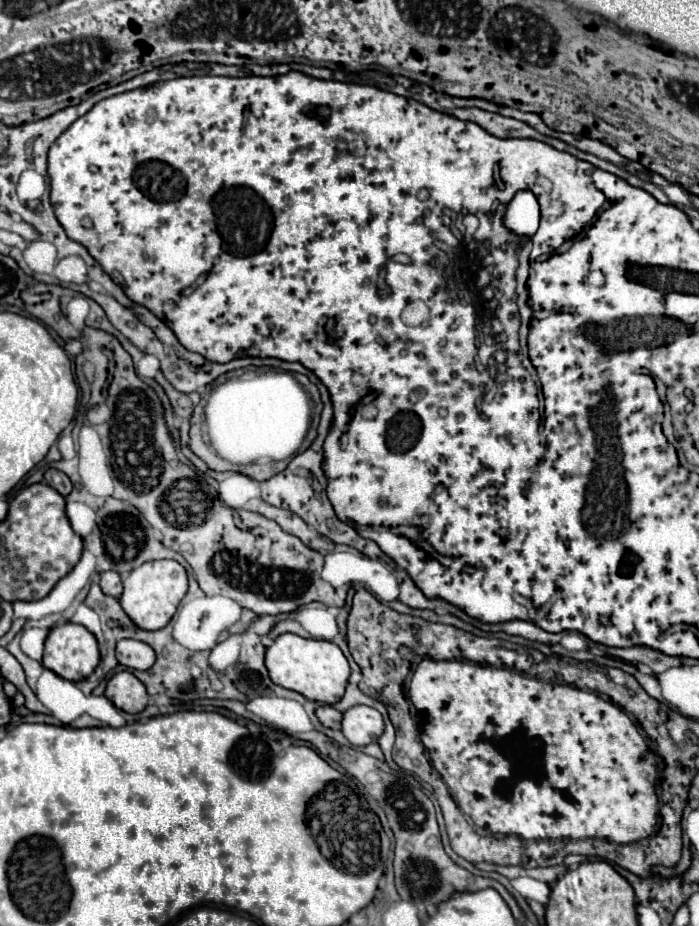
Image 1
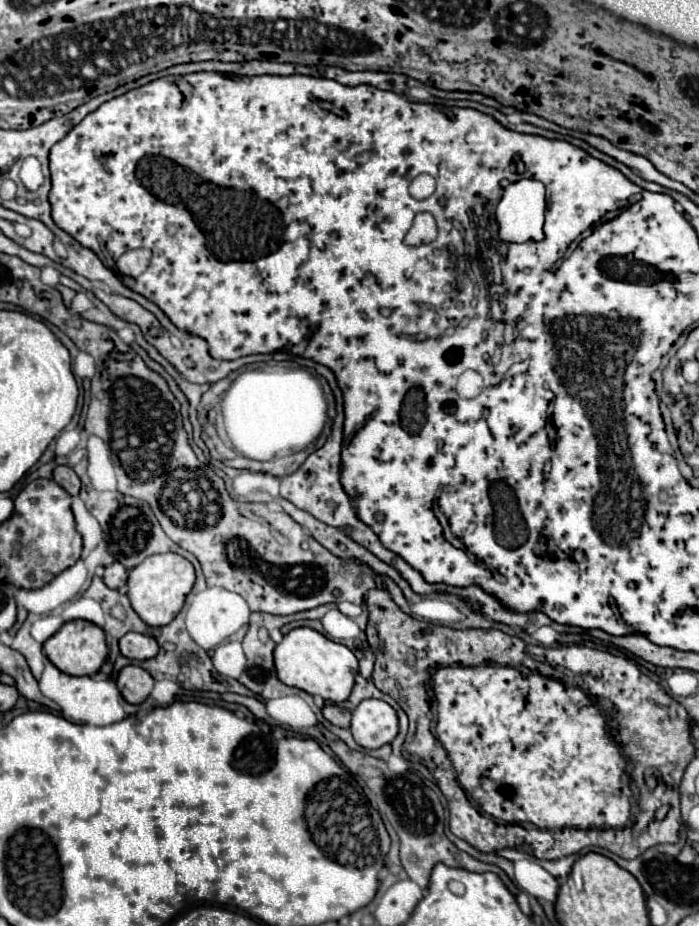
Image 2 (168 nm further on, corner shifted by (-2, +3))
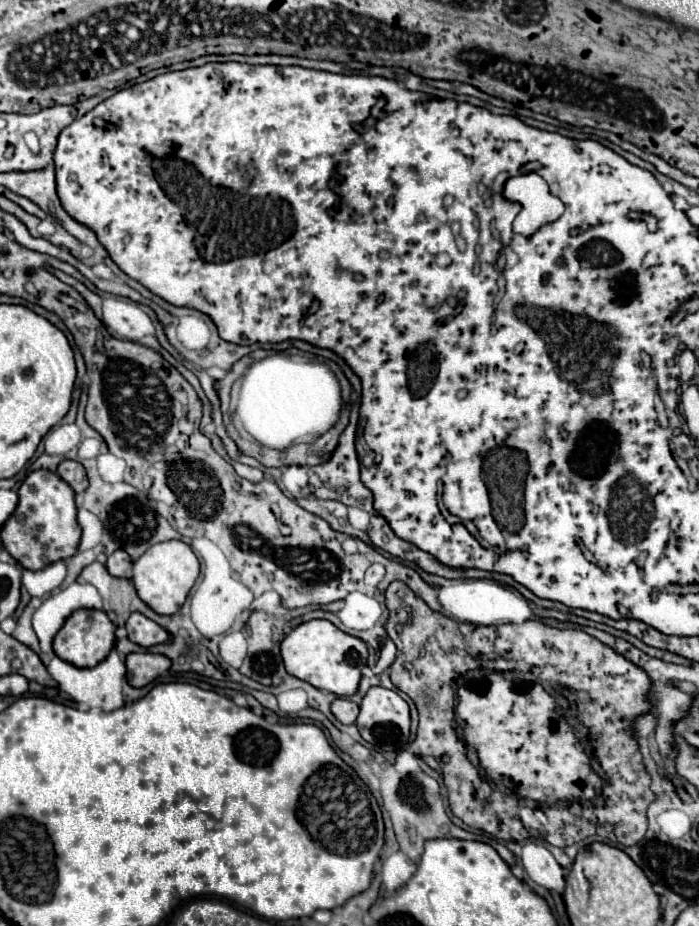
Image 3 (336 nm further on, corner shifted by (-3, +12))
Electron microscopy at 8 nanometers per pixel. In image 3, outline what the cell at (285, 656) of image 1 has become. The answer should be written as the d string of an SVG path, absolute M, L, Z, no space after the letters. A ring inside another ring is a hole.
M309 620L285 636L281 642L281 656L291 676L337 696L351 696L359 688L361 670L367 664L369 652L361 638L339 630L329 620Z

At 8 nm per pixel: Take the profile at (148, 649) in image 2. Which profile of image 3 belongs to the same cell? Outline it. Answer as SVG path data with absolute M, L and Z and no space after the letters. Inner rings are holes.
M133 612L127 620L127 632L129 632L129 640L139 644L139 646L155 646L155 644L161 644L169 638L169 634L159 626L155 624L153 620L149 620L147 616L139 614L139 612Z

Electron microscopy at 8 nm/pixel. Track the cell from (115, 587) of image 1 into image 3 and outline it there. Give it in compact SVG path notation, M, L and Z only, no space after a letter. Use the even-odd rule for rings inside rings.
M115 550L109 558L107 558L107 570L111 576L125 576L125 572L131 568L131 558L127 556L127 552L123 550Z

